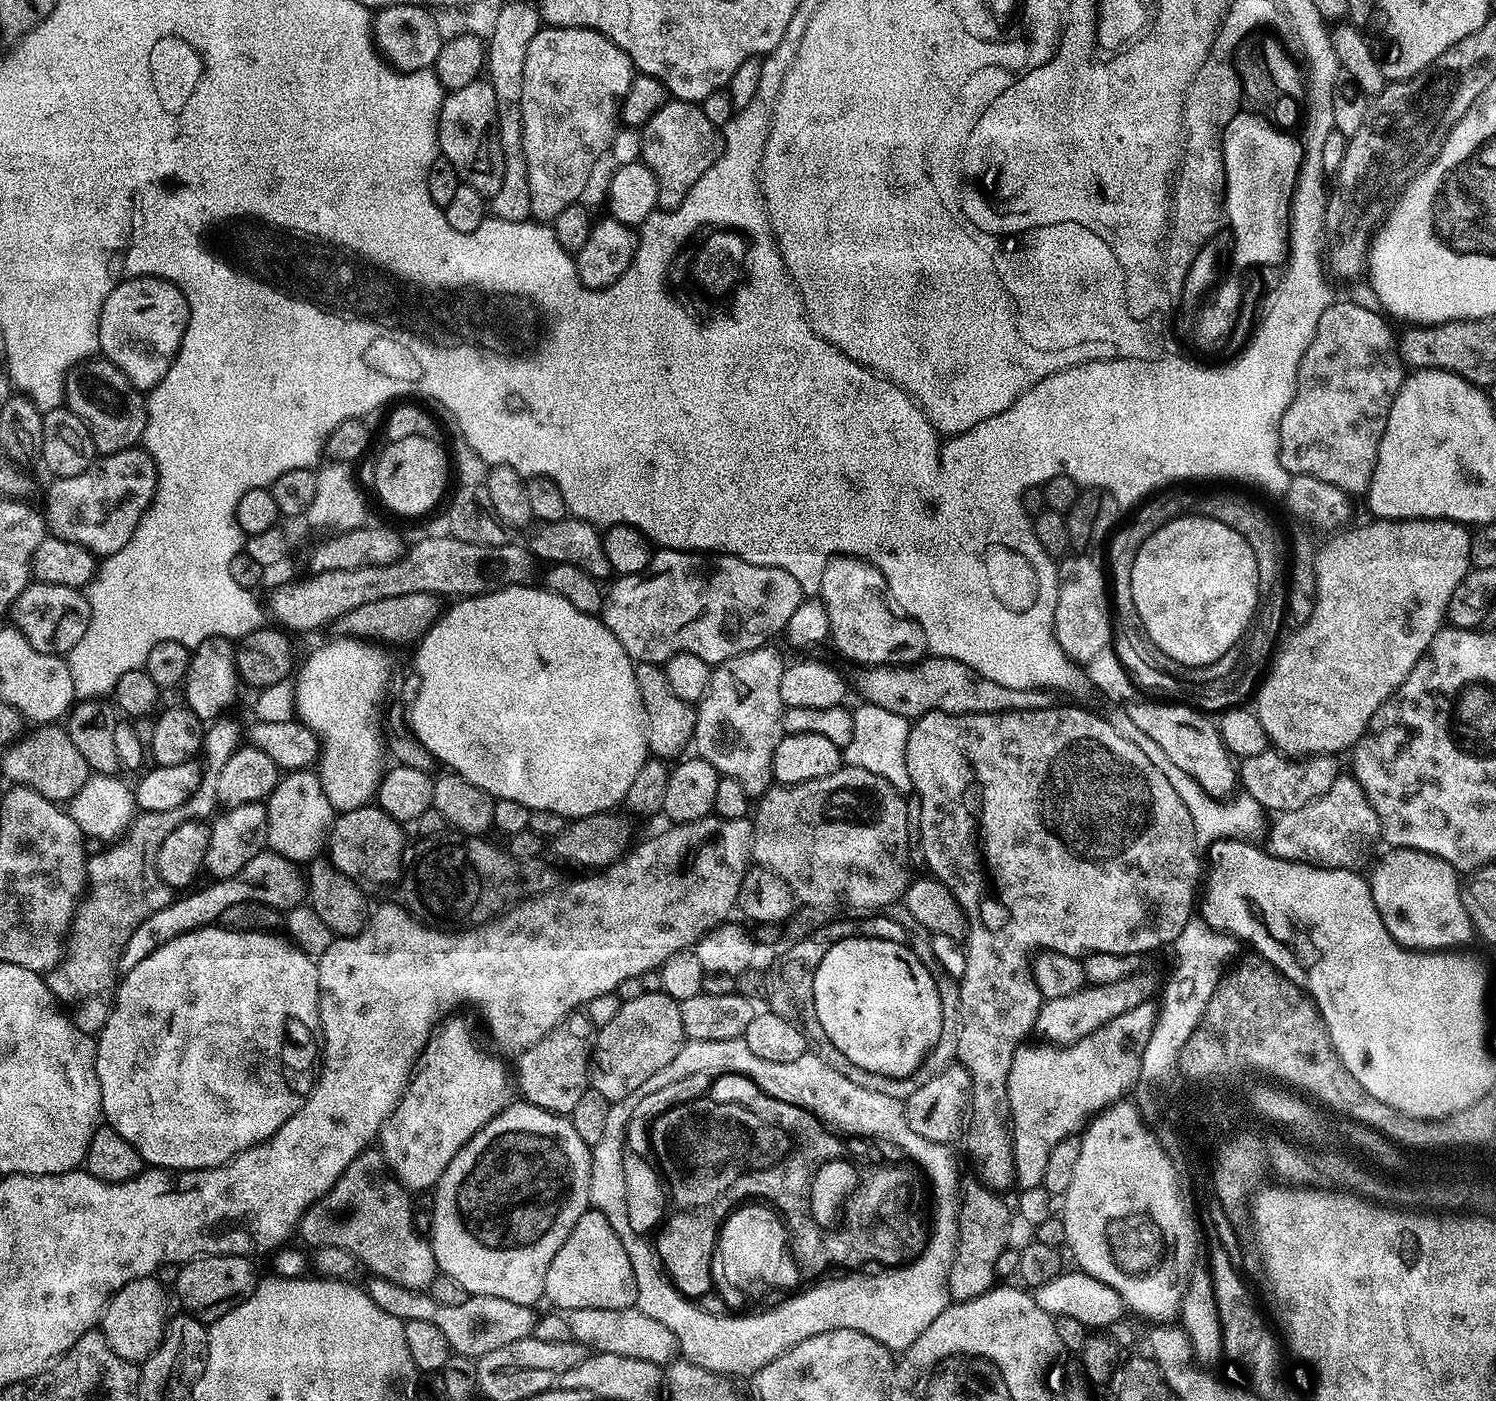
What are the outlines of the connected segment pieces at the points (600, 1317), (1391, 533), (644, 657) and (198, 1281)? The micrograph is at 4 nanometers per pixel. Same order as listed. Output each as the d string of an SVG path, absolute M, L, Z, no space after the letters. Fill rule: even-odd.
M574 1308L567 1313L570 1334L578 1344L593 1353L622 1354L626 1358L642 1358L642 1362L654 1362L667 1366L677 1359L678 1345L674 1334L662 1326L662 1322L642 1314L640 1309L630 1308Z
M1372 518L1369 521L1369 524L1360 524L1357 528L1345 527L1335 534L1329 535L1332 537L1324 545L1320 544L1317 547L1316 597L1313 602L1313 612L1308 621L1295 629L1297 632L1285 644L1283 641L1275 649L1274 655L1255 689L1257 692L1254 711L1258 722L1262 722L1262 728L1266 730L1271 747L1275 751L1284 753L1285 756L1303 758L1321 754L1341 754L1340 752L1347 753L1356 747L1356 743L1368 731L1368 723L1370 718L1374 718L1378 706L1382 706L1395 694L1398 686L1402 686L1402 682L1410 674L1410 670L1414 670L1416 663L1424 657L1424 651L1428 649L1430 642L1445 623L1448 615L1448 603L1458 582L1462 582L1465 574L1473 567L1473 533L1465 525L1458 524L1454 520L1381 520Z
M665 548L657 551L641 572L616 578L612 589L605 591L602 619L634 662L663 665L674 654L689 652L715 666L743 652L765 647L771 636L779 637L803 599L805 594L794 574L781 568L746 562L737 556L707 556Z
M197 1256L179 1269L176 1276L176 1296L185 1313L201 1322L222 1318L234 1306L246 1302L254 1294L258 1275L252 1269L253 1261L247 1256Z

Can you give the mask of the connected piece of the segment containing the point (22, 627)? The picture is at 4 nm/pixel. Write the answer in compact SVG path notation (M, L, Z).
M32 582L22 590L22 594L18 594L18 598L12 603L10 620L26 638L26 642L34 646L34 650L42 650L42 654L51 656L64 656L71 648L78 646L82 634L86 634L86 626L90 622L90 606L87 595L79 588Z

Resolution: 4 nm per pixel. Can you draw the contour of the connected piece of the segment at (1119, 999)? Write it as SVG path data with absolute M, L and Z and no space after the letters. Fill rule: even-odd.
M1135 974L1125 980L1110 982L1109 985L1093 984L1077 990L1074 994L1066 994L1066 998L1044 1000L1036 1019L1035 1031L1041 1032L1041 1037L1061 1046L1072 1044L1075 1040L1086 1038L1094 1030L1101 1028L1106 1022L1118 1018L1118 1014L1126 1014L1126 1010L1134 1010L1141 1002L1153 994L1152 980L1148 976Z

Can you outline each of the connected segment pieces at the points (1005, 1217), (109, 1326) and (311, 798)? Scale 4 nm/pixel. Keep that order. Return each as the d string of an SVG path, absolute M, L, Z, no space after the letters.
M971 1182L971 1183L972 1184L965 1183L963 1185L963 1188L962 1188L962 1195L960 1197L960 1209L958 1210L958 1238L956 1239L956 1253L954 1254L954 1258L952 1259L952 1265L950 1266L950 1274L948 1275L948 1295L949 1295L949 1297L951 1297L951 1299L953 1301L956 1301L956 1302L959 1302L959 1301L962 1301L962 1300L970 1300L972 1298L978 1298L979 1296L981 1296L982 1294L986 1294L987 1292L989 1292L989 1290L991 1290L993 1288L993 1286L997 1283L997 1280L998 1280L998 1277L997 1277L996 1272L995 1272L995 1262L998 1260L998 1256L1000 1254L1002 1254L1002 1252L1005 1250L1005 1248L1009 1247L1009 1244L1010 1244L1010 1240L1008 1240L1008 1227L1010 1227L1011 1224L1012 1224L1013 1213L1010 1211L1010 1208L1009 1208L1010 1213L1008 1213L1008 1208L1007 1208L1006 1205L1004 1205L1003 1198L1000 1197L1000 1196L1003 1196L1003 1195L997 1194L991 1188L985 1188L984 1185L979 1183L979 1182Z
M143 1276L118 1290L104 1307L98 1325L106 1342L110 1342L110 1350L118 1354L118 1358L126 1358L133 1362L143 1362L156 1351L164 1341L164 1329L168 1327L168 1296L162 1285L152 1276Z
M312 770L289 771L281 775L276 788L269 793L266 799L268 810L268 842L267 847L278 853L282 858L293 860L295 864L304 866L316 859L325 851L328 843L328 833L332 831L334 809L330 798L322 790L322 782L319 775Z

